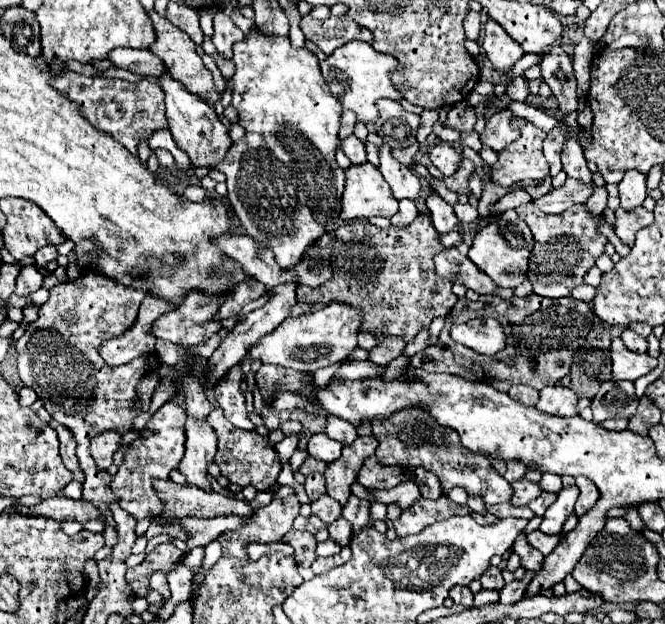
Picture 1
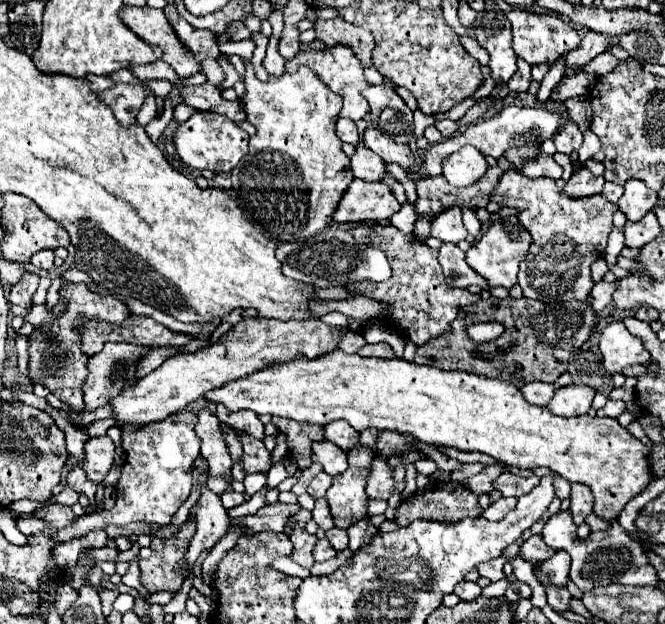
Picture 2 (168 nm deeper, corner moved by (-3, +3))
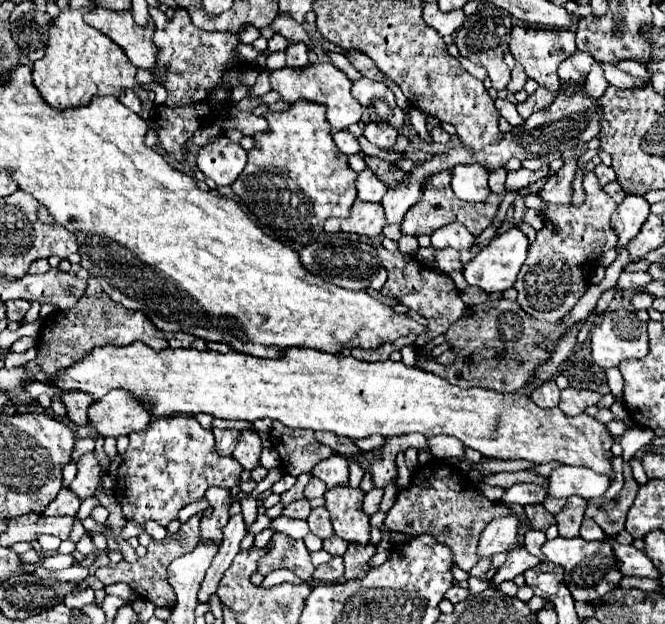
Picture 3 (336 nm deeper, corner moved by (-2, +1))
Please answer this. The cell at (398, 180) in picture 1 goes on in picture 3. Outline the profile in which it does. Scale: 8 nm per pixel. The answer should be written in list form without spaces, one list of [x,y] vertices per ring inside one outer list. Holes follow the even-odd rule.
[[[369,122],[363,130],[363,136],[379,148],[391,148],[397,140],[397,130],[393,126],[379,126],[377,122]]]

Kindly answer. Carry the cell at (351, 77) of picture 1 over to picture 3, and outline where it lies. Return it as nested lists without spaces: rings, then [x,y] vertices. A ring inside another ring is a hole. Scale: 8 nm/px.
[[[331,62],[311,64],[311,66],[305,66],[305,68],[273,70],[269,74],[269,80],[271,80],[271,88],[277,90],[287,104],[295,104],[299,100],[323,104],[325,110],[327,110],[325,118],[327,118],[327,122],[331,124],[333,130],[345,130],[347,126],[357,124],[361,114],[363,114],[363,106],[359,106],[359,102],[355,102],[355,98],[351,98],[351,80],[347,78],[347,74],[343,74]]]

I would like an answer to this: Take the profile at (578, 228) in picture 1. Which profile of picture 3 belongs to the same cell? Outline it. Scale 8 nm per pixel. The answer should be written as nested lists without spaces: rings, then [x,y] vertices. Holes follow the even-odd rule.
[[[585,172],[583,186],[589,190],[589,200],[583,206],[549,206],[549,210],[543,214],[545,226],[541,232],[537,232],[537,240],[529,248],[529,256],[515,282],[515,290],[519,292],[517,304],[529,316],[551,324],[559,322],[587,292],[591,266],[595,266],[597,258],[605,250],[613,250],[617,244],[615,232],[609,224],[609,218],[617,208],[615,200],[605,194],[593,172]]]

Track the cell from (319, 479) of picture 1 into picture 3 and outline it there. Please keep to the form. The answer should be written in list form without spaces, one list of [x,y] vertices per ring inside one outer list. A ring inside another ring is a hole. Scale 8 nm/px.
[[[311,478],[309,480],[309,484],[305,486],[305,498],[309,498],[309,500],[313,500],[313,498],[321,498],[323,494],[325,494],[325,486],[323,486],[323,482],[319,482],[319,478]]]

